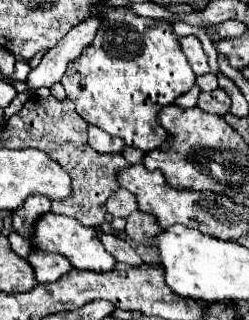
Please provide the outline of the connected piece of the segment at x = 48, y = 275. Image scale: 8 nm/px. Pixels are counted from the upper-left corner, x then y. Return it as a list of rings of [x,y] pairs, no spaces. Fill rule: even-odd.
[[[31,250],[29,254],[29,264],[35,270],[35,278],[37,282],[45,284],[45,282],[55,282],[61,276],[65,276],[67,272],[71,272],[71,262],[67,262],[67,258],[59,256],[59,254],[49,254],[49,252],[41,252],[41,250]]]

